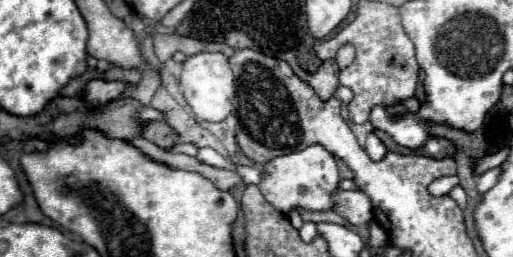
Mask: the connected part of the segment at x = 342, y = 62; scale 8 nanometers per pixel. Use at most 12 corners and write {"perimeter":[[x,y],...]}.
{"perimeter":[[343,45],[337,51],[335,61],[341,69],[353,61],[355,49]]}

